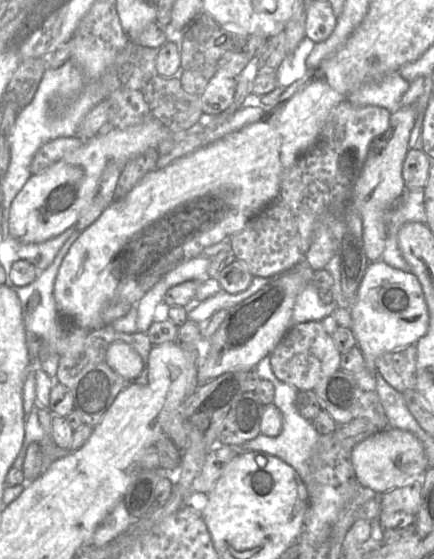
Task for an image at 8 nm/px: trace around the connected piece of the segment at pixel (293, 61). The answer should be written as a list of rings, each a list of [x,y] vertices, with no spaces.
[[[305,36],[295,51],[288,54],[278,69],[275,70],[278,86],[288,87],[304,77],[307,73],[306,59],[314,46],[315,43]]]

